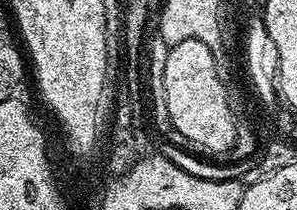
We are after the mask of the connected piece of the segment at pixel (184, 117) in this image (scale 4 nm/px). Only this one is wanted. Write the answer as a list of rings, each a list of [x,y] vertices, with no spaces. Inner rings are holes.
[[[187,39],[171,46],[166,55],[165,73],[159,81],[164,85],[163,97],[173,127],[186,137],[189,146],[197,145],[208,153],[224,155],[238,144],[238,130],[227,103],[226,89],[218,77],[214,56],[204,43]]]

